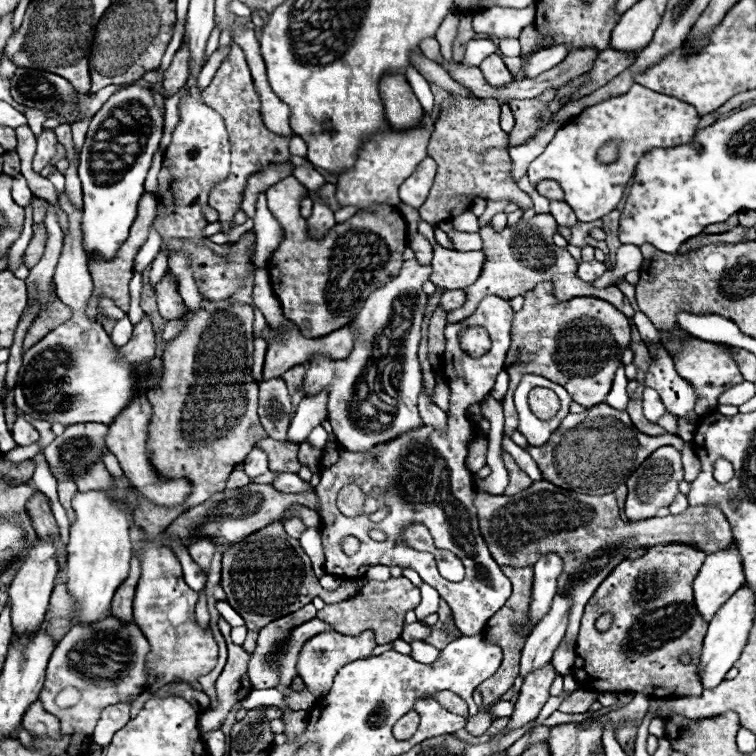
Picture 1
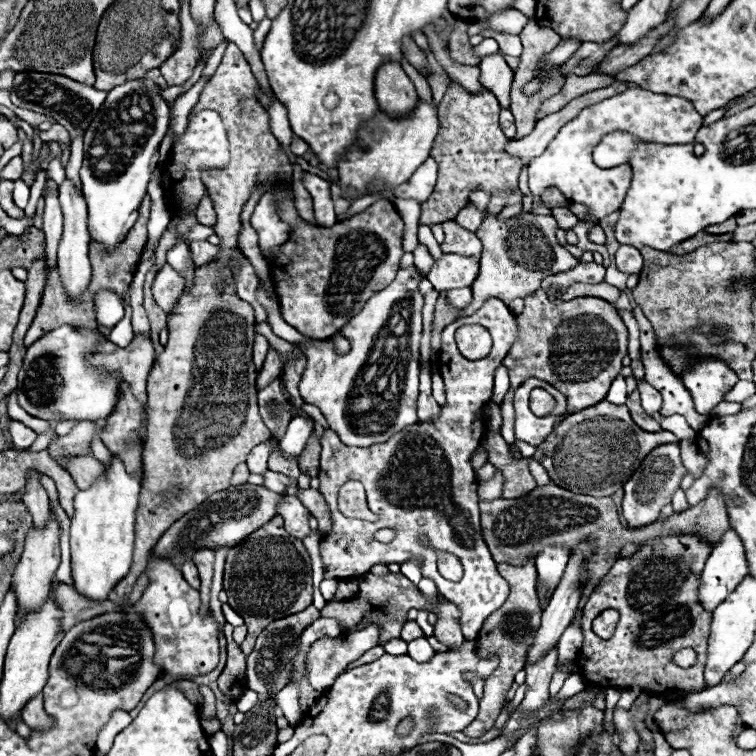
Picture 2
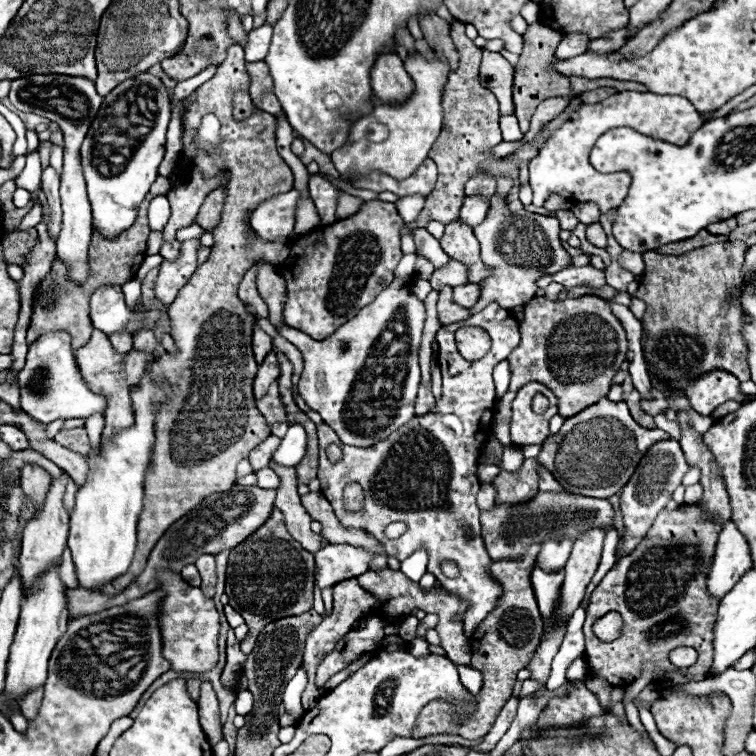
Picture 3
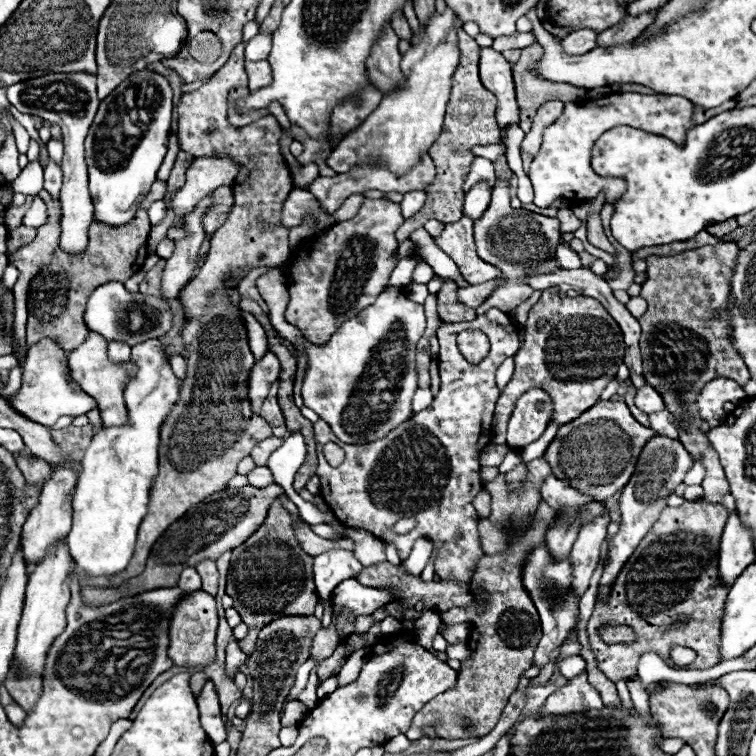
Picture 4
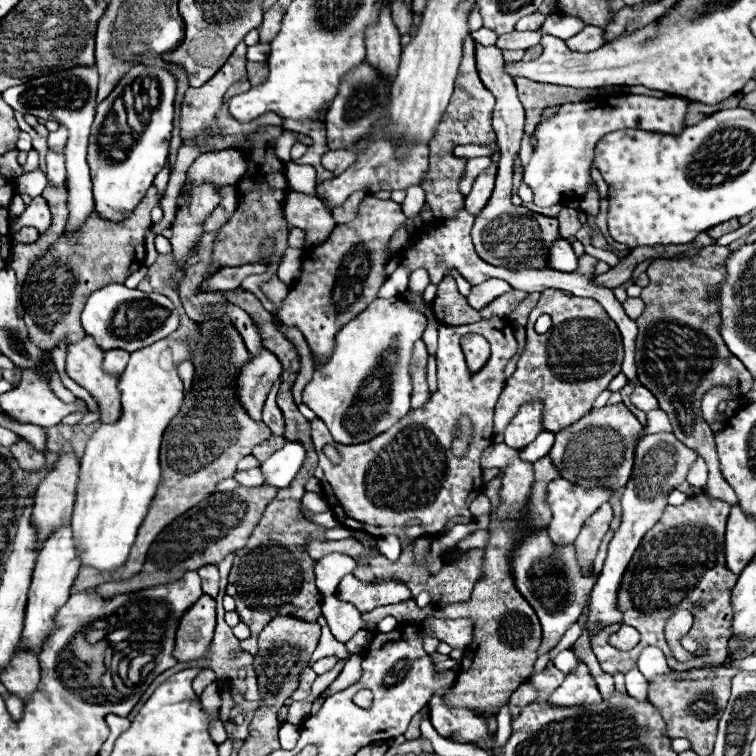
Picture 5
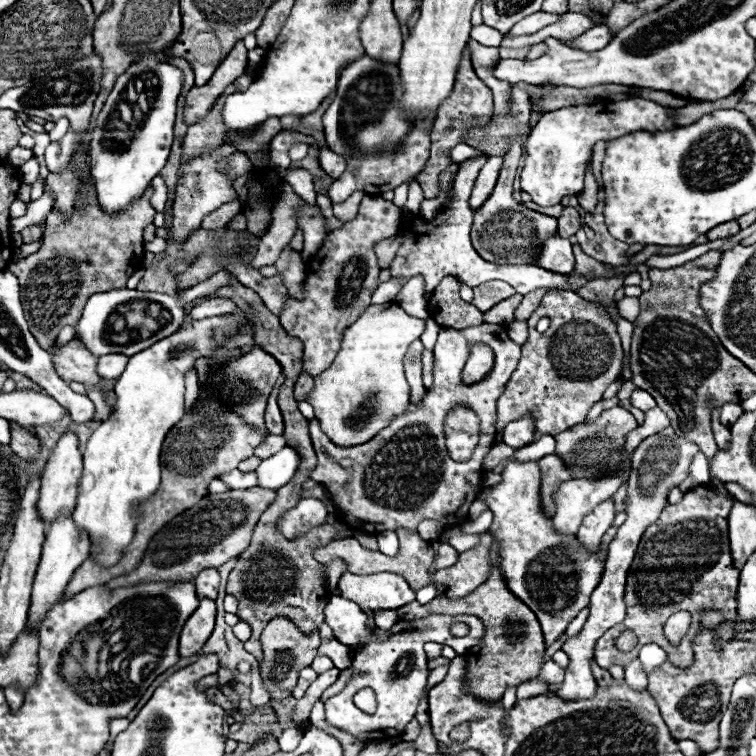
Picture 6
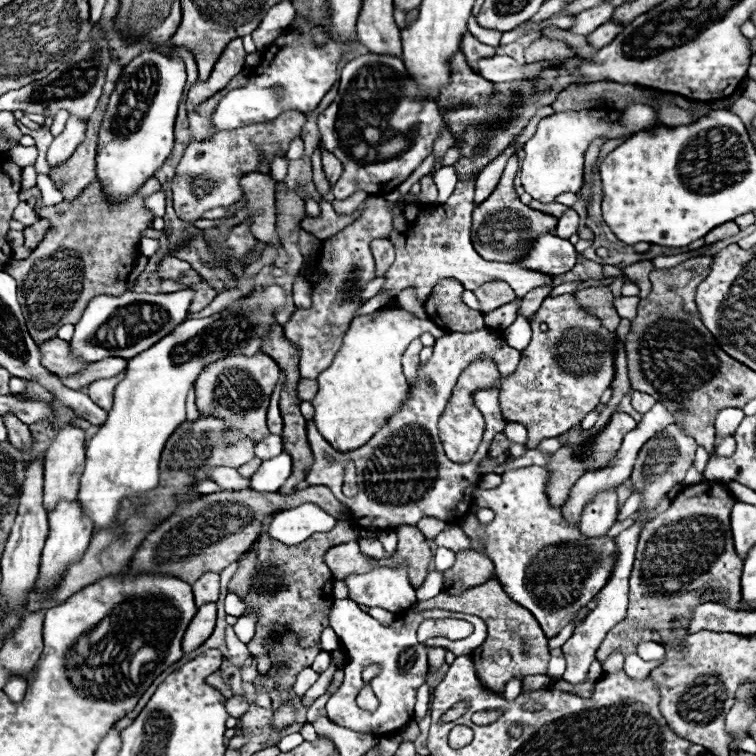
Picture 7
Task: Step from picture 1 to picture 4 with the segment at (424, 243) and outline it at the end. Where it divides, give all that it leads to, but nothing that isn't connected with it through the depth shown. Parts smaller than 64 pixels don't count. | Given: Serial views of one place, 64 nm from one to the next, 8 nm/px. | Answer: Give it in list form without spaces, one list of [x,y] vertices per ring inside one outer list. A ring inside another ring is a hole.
[[[418,264],[416,270],[414,270],[412,282],[416,282],[416,284],[428,284],[432,280],[432,276],[434,276],[434,270],[428,264]]]

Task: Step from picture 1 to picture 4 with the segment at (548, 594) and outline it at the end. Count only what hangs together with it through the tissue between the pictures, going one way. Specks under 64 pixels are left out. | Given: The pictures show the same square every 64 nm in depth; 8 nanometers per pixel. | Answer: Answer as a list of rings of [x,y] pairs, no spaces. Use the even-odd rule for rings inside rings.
[[[554,476],[546,478],[542,484],[542,498],[554,508],[556,520],[552,522],[550,530],[546,532],[546,544],[554,558],[564,558],[570,554],[572,544],[578,536],[580,518],[584,508],[590,502],[598,502],[596,498],[582,494],[568,486],[564,480]]]

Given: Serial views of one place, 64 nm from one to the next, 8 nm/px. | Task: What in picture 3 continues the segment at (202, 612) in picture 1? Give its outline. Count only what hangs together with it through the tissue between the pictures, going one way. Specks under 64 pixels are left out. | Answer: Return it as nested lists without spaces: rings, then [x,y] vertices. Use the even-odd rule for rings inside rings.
[[[208,554],[200,556],[196,560],[196,568],[198,568],[200,576],[202,576],[202,586],[200,586],[202,592],[206,596],[214,596],[214,592],[216,592],[216,564],[214,564],[214,556],[208,556]]]

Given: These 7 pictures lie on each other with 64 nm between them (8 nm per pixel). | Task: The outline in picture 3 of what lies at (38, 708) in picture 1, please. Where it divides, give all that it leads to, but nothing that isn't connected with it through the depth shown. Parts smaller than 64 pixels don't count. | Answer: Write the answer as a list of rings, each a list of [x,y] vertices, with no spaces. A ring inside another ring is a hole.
[[[36,688],[32,692],[26,692],[24,696],[18,698],[18,706],[20,706],[20,712],[32,720],[38,712],[38,706],[40,706],[40,700],[42,700],[42,688]]]

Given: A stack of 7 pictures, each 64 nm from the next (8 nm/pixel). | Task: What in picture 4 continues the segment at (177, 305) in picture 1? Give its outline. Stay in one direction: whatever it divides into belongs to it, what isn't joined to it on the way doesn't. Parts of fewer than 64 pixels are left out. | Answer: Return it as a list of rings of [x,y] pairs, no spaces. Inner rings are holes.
[[[206,194],[196,208],[184,216],[182,220],[182,230],[186,230],[186,236],[180,240],[174,240],[174,252],[166,262],[164,276],[162,276],[162,296],[164,298],[176,298],[178,292],[188,284],[194,266],[196,266],[196,256],[200,250],[200,244],[206,238],[206,232],[202,228],[202,218],[212,206],[212,194]]]

